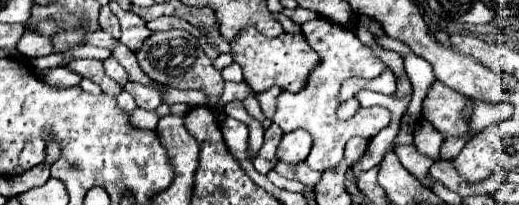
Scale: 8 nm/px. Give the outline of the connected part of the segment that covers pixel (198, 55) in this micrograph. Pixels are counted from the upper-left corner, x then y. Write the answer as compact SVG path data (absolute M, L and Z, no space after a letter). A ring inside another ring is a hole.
M185 30L155 32L149 40L145 40L143 48L135 54L137 54L139 66L151 80L171 86L171 88L179 88L179 90L203 90L207 94L207 104L211 104L211 108L217 114L223 114L223 110L221 110L223 106L219 104L219 96L223 92L221 72L213 70L211 60L205 56L205 52L197 44L195 36L191 36Z

